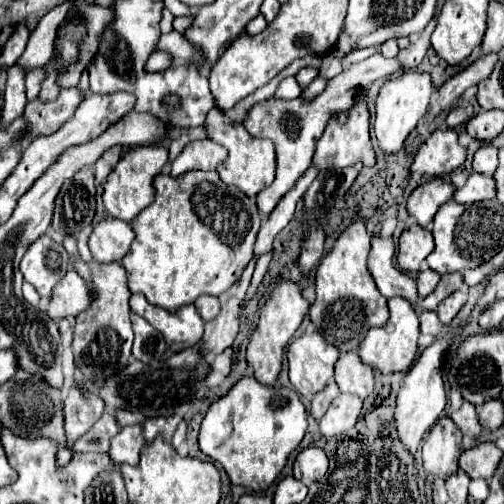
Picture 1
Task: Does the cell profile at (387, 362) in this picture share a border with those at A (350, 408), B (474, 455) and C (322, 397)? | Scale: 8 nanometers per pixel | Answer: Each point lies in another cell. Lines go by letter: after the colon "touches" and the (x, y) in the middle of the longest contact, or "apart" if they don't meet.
A: apart
B: apart
C: apart

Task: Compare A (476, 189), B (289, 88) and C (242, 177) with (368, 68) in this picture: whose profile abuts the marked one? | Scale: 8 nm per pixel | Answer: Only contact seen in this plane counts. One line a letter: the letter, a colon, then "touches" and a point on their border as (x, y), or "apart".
A: apart
B: touches (285, 99)
C: touches (274, 151)

